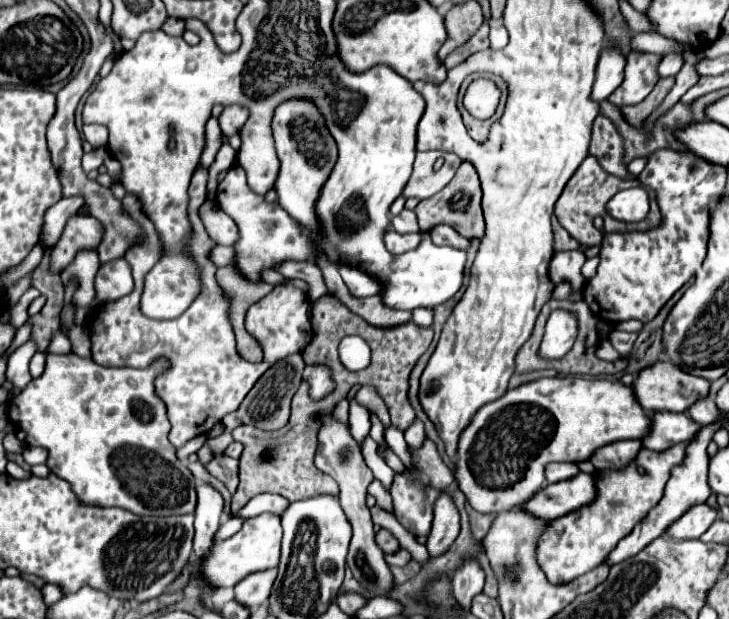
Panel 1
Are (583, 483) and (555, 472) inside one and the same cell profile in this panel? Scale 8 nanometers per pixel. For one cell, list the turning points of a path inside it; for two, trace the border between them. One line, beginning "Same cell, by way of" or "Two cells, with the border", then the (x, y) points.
Two cells, with the border (547, 484), (555, 484), (556, 482), (563, 482), (564, 480), (575, 478), (581, 472)

